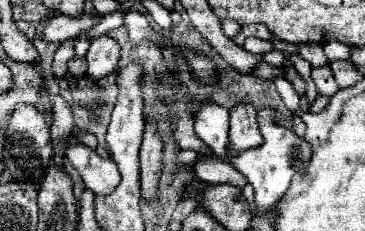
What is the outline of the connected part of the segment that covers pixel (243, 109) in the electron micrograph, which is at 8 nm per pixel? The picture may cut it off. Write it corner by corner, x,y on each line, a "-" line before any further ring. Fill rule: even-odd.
239,103
231,107
231,131
229,131
229,147
227,153
239,155
245,149
261,145
261,133
257,127
257,111
251,103

